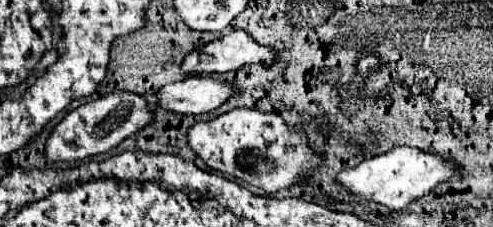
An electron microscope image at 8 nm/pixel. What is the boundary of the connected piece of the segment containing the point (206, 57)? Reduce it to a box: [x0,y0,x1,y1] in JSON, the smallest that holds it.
[181,31,275,75]

